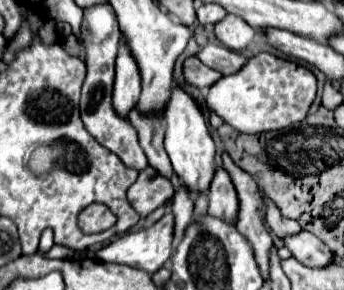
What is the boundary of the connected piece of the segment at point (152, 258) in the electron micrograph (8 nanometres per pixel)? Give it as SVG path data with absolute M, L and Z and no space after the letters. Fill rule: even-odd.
M165 214L147 230L129 232L97 250L97 258L103 262L127 264L131 268L141 268L147 272L157 272L173 252L173 214Z

